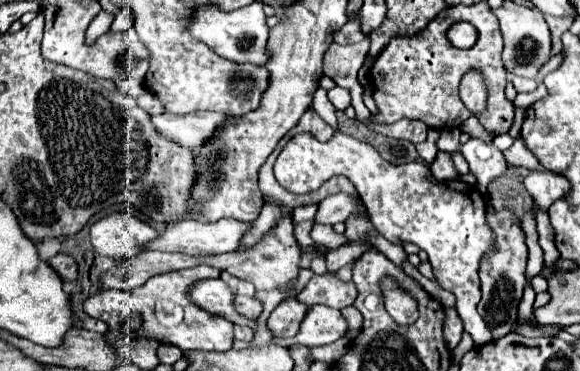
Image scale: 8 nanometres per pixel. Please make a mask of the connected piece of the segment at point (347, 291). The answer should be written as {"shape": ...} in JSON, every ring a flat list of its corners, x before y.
{"shape":[[325,273,325,275,315,275,309,285,297,295,297,299,301,303,305,303,307,307,323,303,335,309,343,309,347,305,351,305,357,297,355,285,353,283,341,283,333,273]]}

